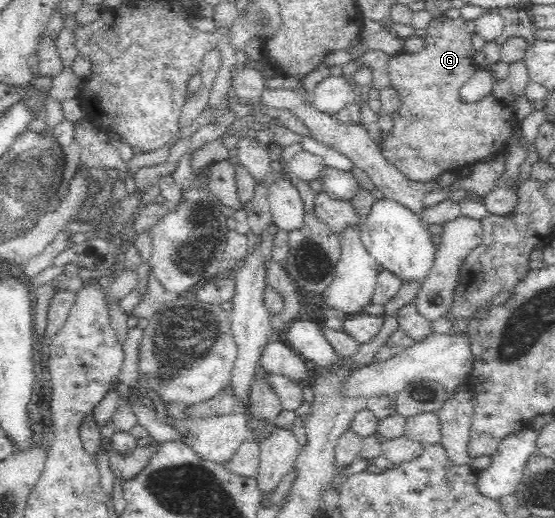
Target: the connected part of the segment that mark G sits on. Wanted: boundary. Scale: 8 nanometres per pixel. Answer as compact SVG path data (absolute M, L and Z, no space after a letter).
M462 16L454 19L432 19L426 28L424 37L427 48L423 52L390 55L386 62L390 86L401 94L403 105L392 116L393 130L383 132L385 140L377 140L377 147L379 146L378 150L385 160L406 176L407 180L427 182L443 174L456 174L464 167L473 167L489 154L505 151L508 138L517 124L511 106L495 99L493 94L480 102L464 102L461 98L461 86L479 68L473 61L475 50L465 22Z

